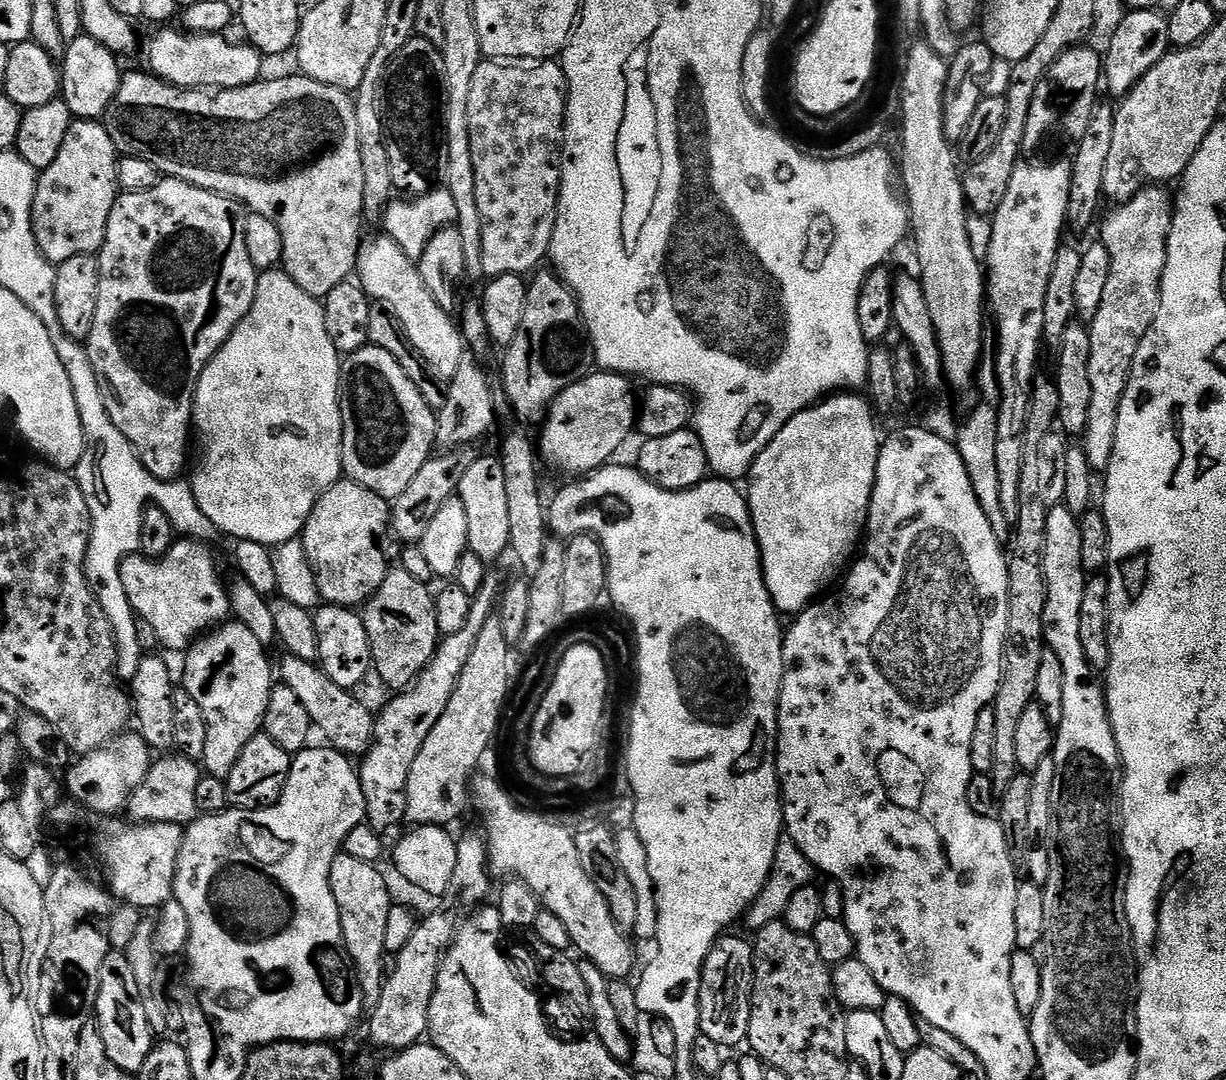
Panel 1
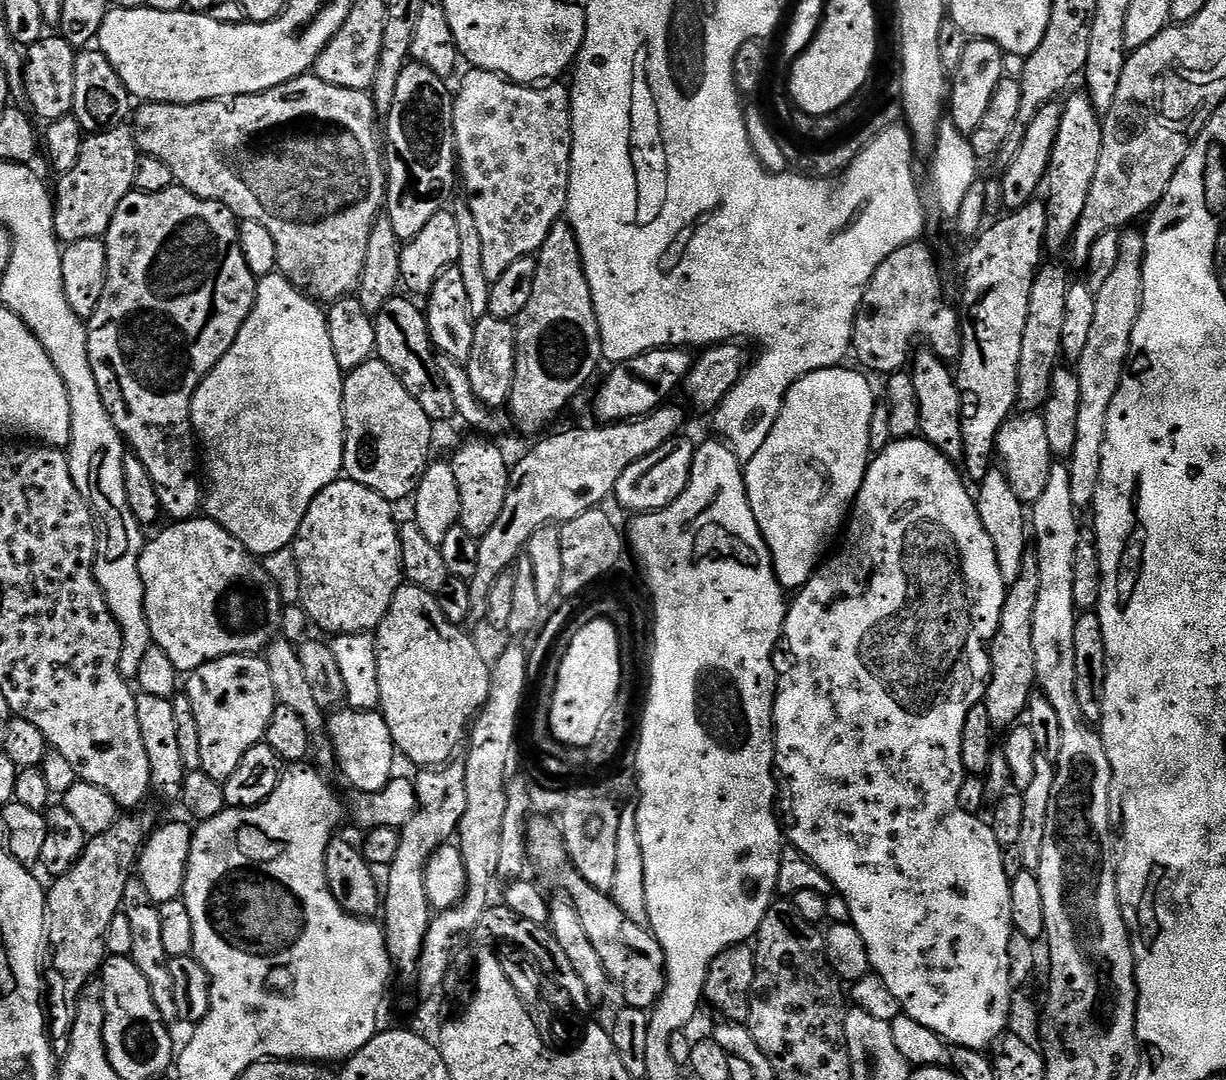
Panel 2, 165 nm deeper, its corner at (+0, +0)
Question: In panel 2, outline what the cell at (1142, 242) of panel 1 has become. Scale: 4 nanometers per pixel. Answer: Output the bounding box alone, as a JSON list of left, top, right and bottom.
[1067,230,1144,510]

